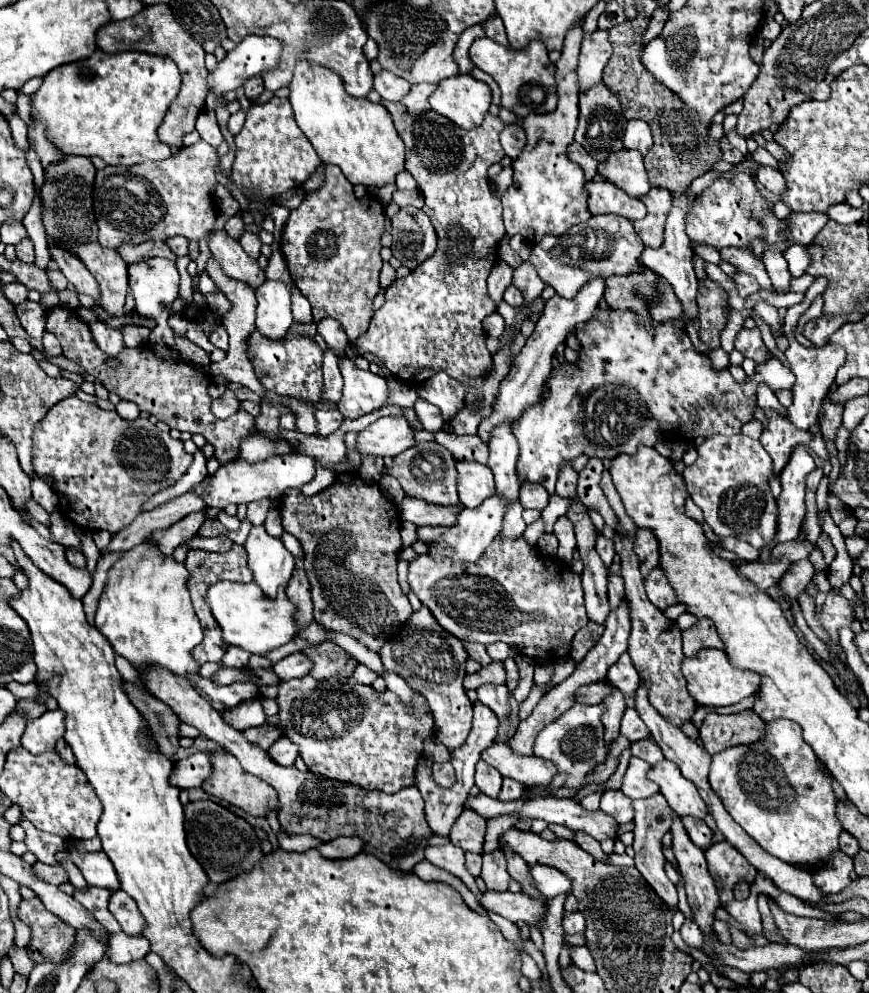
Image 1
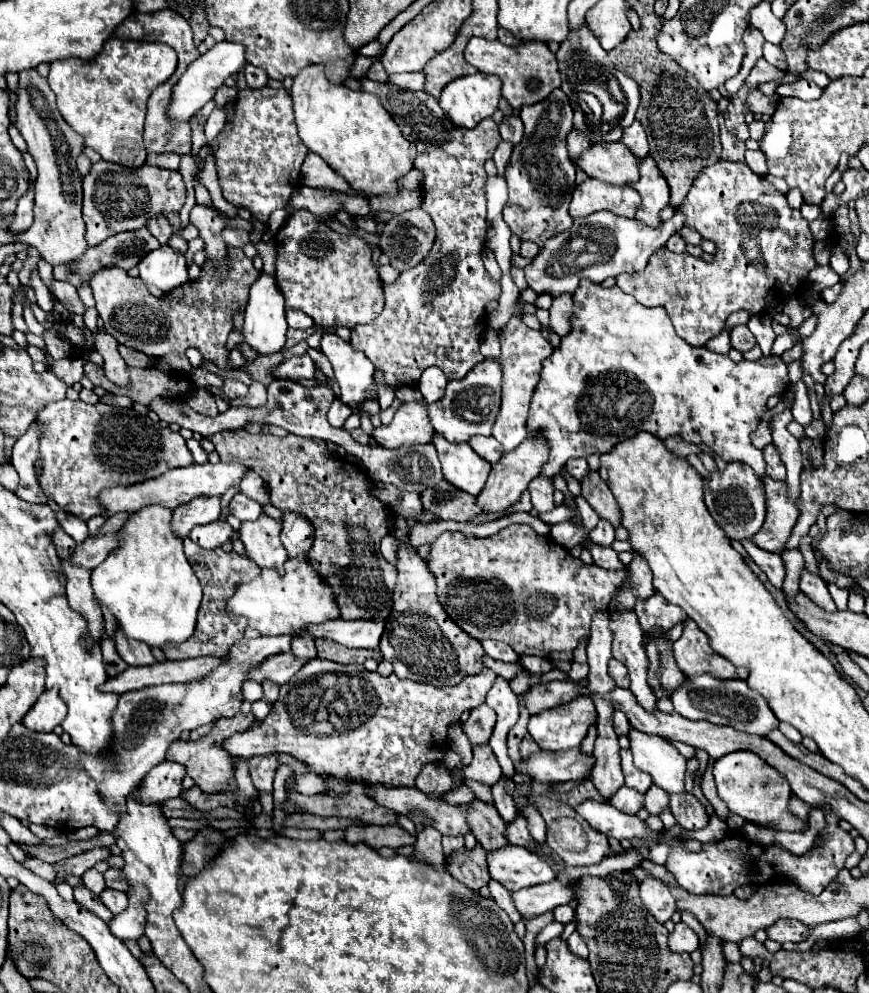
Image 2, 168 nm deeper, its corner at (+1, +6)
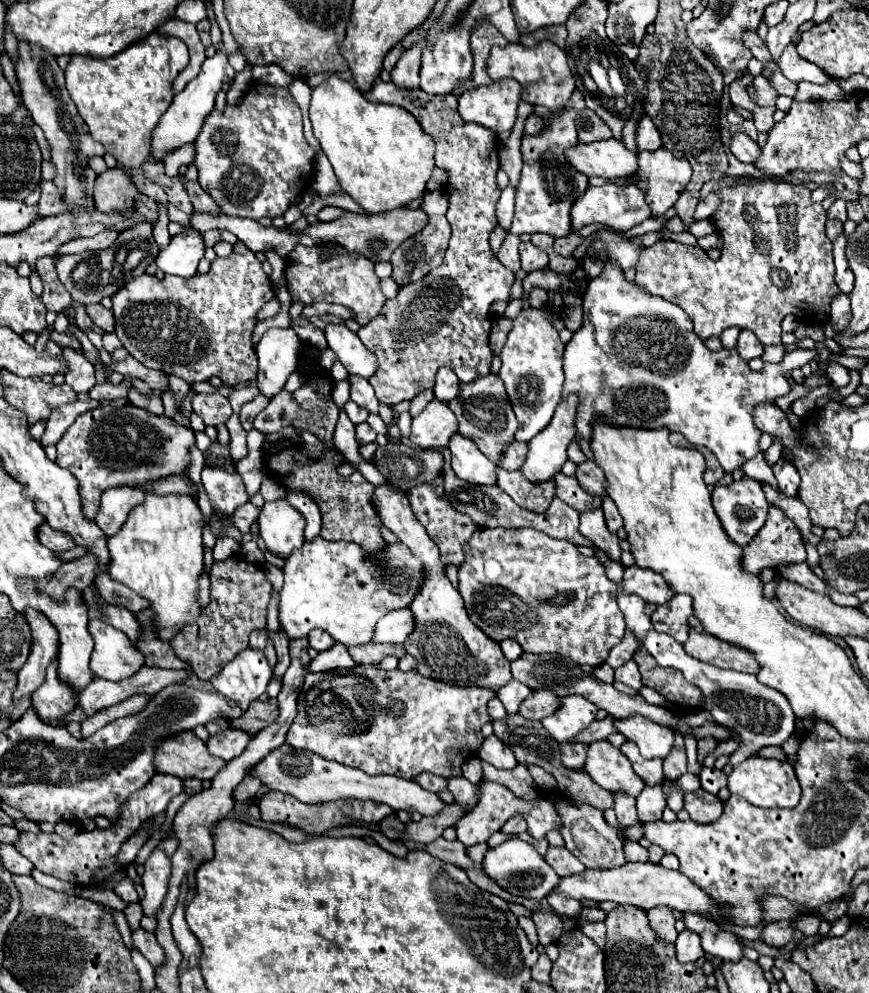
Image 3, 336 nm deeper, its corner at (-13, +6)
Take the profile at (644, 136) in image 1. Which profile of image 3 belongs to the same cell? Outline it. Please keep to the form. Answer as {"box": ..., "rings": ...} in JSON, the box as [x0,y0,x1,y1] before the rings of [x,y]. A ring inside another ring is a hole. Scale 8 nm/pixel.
{"box":[638,115,662,151],"rings":[[[646,115],[640,119],[638,125],[638,149],[640,151],[656,151],[662,147],[662,139],[658,129],[654,127],[652,119],[648,119]]]}

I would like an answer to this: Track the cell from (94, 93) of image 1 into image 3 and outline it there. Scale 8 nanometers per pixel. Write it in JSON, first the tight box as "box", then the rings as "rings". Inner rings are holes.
{"box":[66,33,188,167],"rings":[[[152,33],[108,59],[72,55],[66,67],[66,87],[90,135],[124,167],[140,167],[150,157],[150,135],[174,99],[172,81],[188,65],[182,39]]]}

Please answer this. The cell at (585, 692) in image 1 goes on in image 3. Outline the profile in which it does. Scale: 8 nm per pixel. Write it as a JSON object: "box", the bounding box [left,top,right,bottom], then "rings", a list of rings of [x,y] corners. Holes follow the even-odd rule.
{"box":[518,691,560,719],"rings":[[[532,691],[520,705],[518,713],[524,719],[544,719],[560,707],[560,699],[552,691]]]}

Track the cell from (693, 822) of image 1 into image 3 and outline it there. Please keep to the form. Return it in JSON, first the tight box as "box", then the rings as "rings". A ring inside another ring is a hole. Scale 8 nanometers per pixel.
{"box":[684,789,722,823],"rings":[[[698,789],[694,793],[684,795],[684,809],[690,813],[690,819],[696,823],[714,823],[722,815],[722,801],[704,791]]]}

